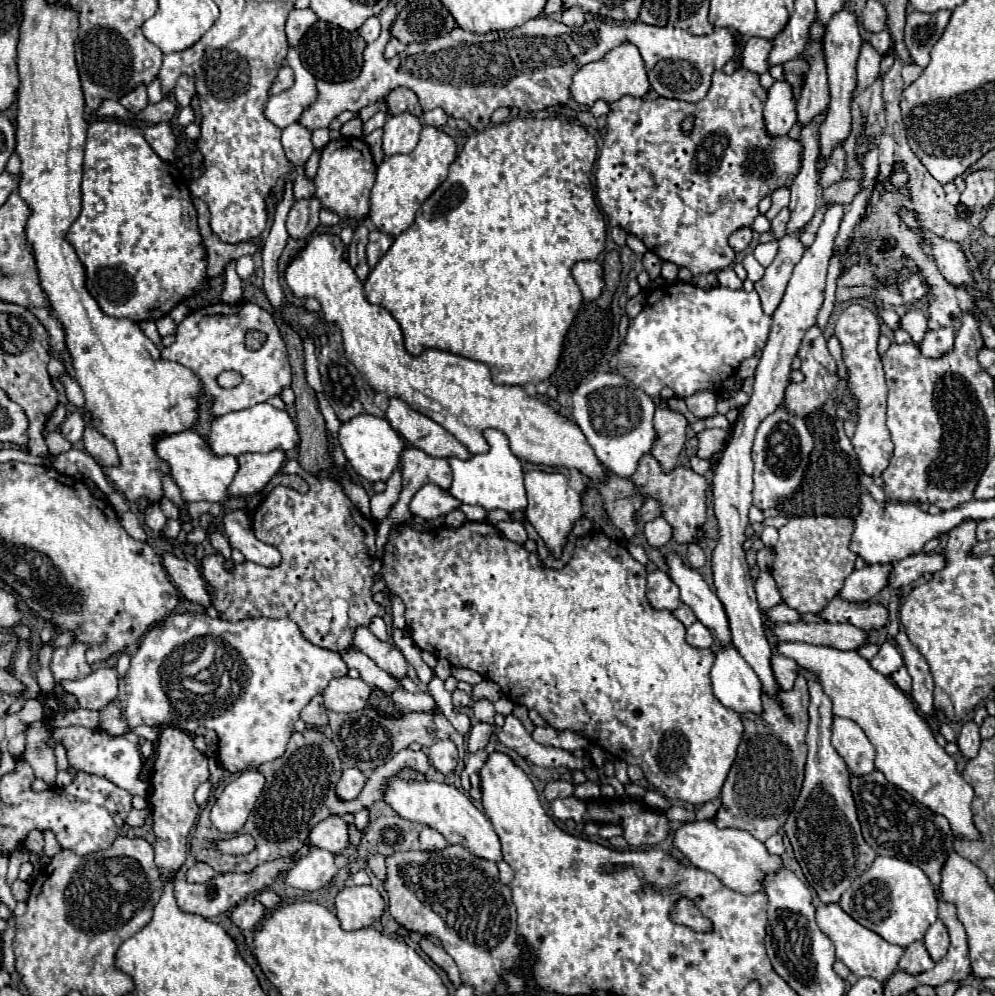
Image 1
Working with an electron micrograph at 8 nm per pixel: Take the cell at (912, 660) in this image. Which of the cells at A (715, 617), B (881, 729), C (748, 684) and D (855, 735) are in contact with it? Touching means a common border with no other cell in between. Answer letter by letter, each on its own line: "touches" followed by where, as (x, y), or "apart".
A: apart
B: touches (916, 705)
C: apart
D: apart

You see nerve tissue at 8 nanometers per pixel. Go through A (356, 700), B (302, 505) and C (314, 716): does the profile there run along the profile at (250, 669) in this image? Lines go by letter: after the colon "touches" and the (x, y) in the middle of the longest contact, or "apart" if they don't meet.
A: touches (330, 680)
B: touches (289, 620)
C: touches (307, 703)

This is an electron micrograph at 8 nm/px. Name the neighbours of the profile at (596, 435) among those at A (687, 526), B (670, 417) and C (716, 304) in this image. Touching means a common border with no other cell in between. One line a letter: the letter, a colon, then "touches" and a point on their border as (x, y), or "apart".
A: touches (638, 464)
B: touches (655, 431)
C: touches (632, 382)

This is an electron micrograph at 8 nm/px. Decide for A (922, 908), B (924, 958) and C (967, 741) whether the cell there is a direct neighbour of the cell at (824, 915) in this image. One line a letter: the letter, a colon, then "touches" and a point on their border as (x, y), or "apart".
A: touches (868, 928)
B: touches (900, 958)
C: apart

